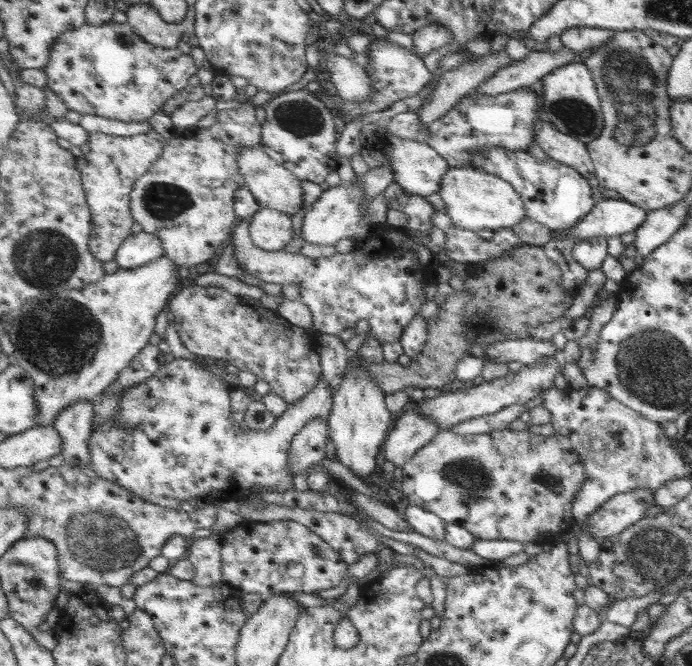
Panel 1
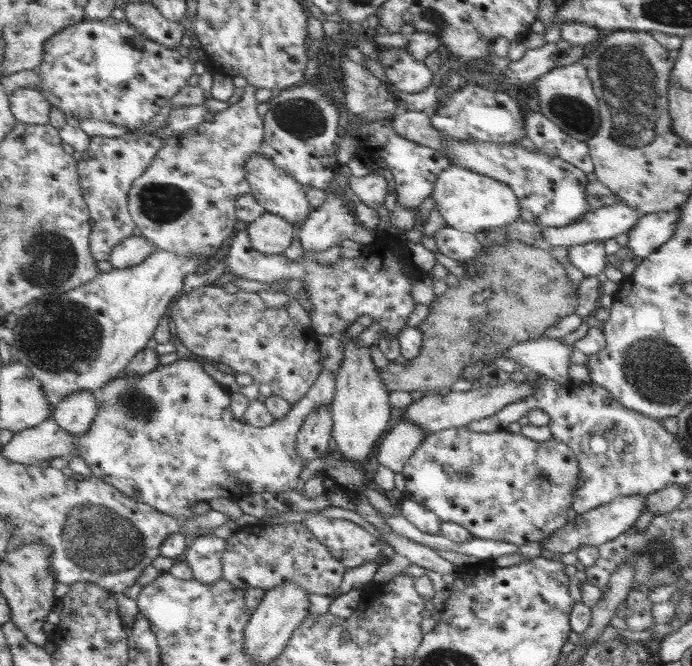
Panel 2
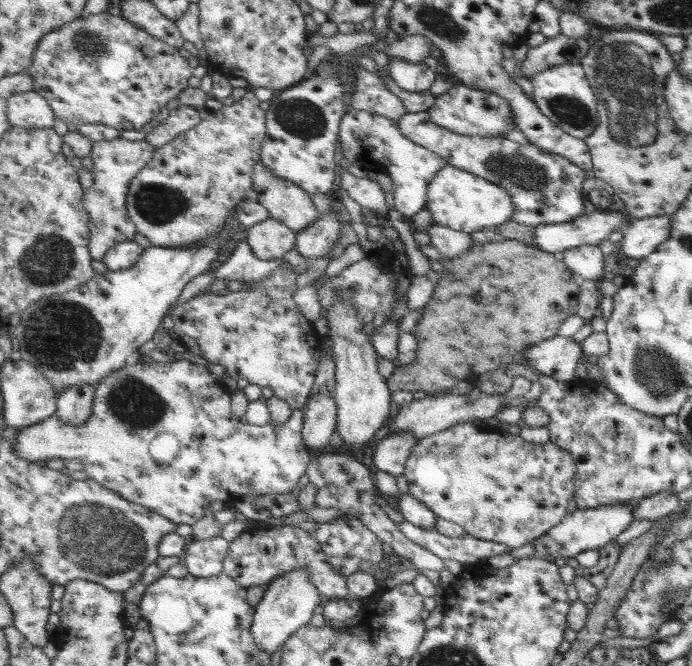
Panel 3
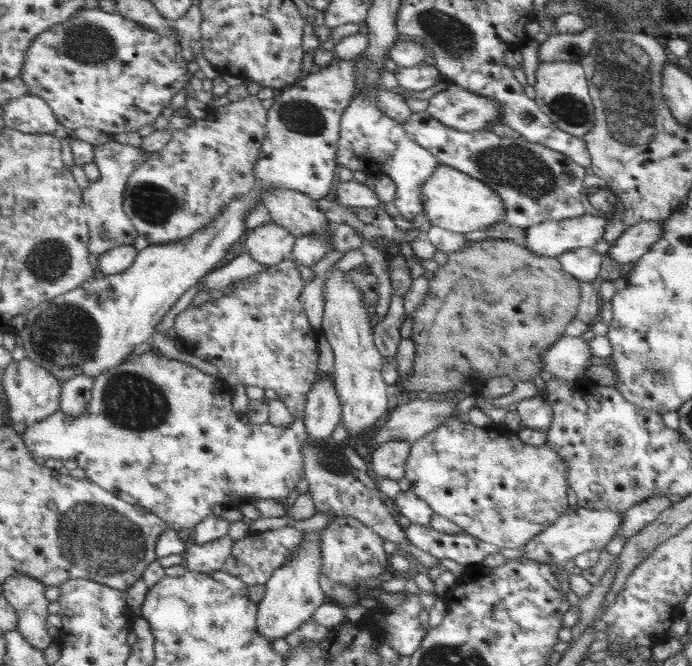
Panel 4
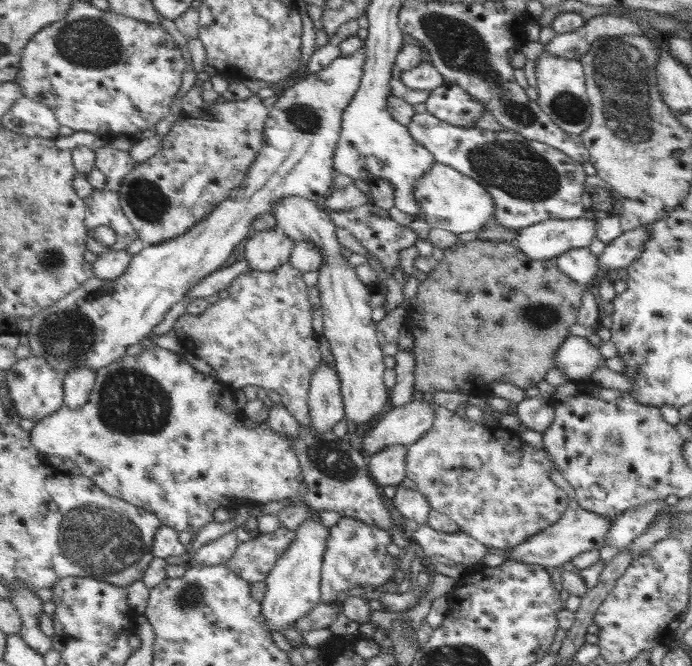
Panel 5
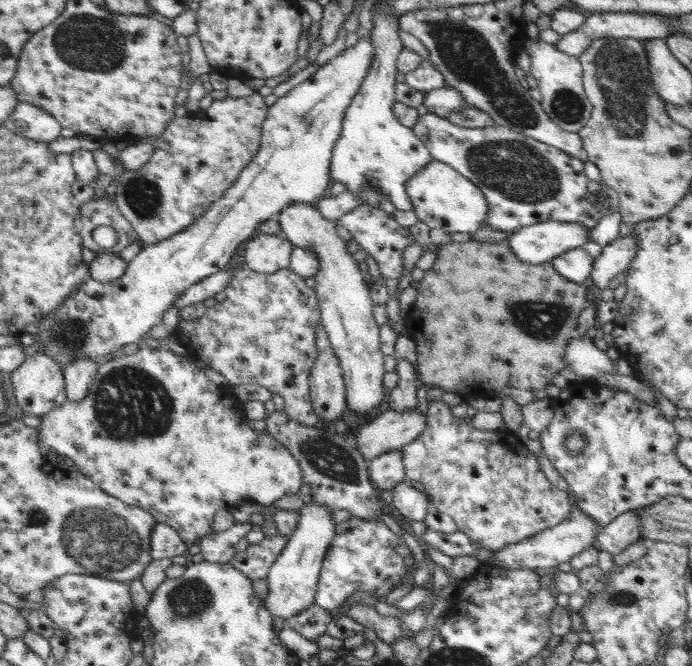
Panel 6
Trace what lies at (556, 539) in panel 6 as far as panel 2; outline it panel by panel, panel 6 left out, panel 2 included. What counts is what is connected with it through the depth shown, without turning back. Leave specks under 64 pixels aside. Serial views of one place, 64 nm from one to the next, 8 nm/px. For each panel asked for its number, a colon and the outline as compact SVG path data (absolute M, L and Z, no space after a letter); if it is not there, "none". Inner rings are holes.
2: M631 494L631 496L617 496L613 502L607 502L595 510L587 510L585 514L577 516L573 520L573 524L563 526L561 530L555 530L549 538L541 540L543 552L545 554L567 554L567 552L575 552L581 544L595 544L595 546L603 546L603 542L611 542L611 538L619 538L623 532L627 532L629 528L635 526L639 514L647 508L645 504L645 496L643 494Z
3: M621 502L621 504L611 504L611 506L599 506L599 508L589 508L589 510L575 510L569 512L559 526L553 526L547 530L539 540L533 540L535 546L535 556L537 558L575 558L579 552L585 550L597 550L601 546L607 546L613 542L623 530L629 528L629 524L635 520L635 508L637 504L631 502Z
4: M581 506L567 508L559 516L557 522L553 522L551 526L547 526L547 530L543 530L541 534L537 534L535 538L531 538L531 542L527 542L523 546L523 550L525 550L523 558L555 566L557 562L565 564L565 562L569 562L569 558L575 558L575 556L585 554L585 552L599 552L621 530L623 522L625 522L625 512L617 512L617 510L609 510L609 508L603 508L603 510L585 510Z
5: M569 500L569 506L561 514L561 518L555 524L541 530L539 534L527 538L523 544L515 546L509 560L515 558L525 564L537 564L537 566L545 566L545 568L553 570L557 566L563 566L565 562L571 562L577 554L593 552L593 550L599 550L601 546L605 546L605 536L611 530L611 524L613 524L613 518L609 518L607 514L593 514L589 510L583 510L573 500Z

